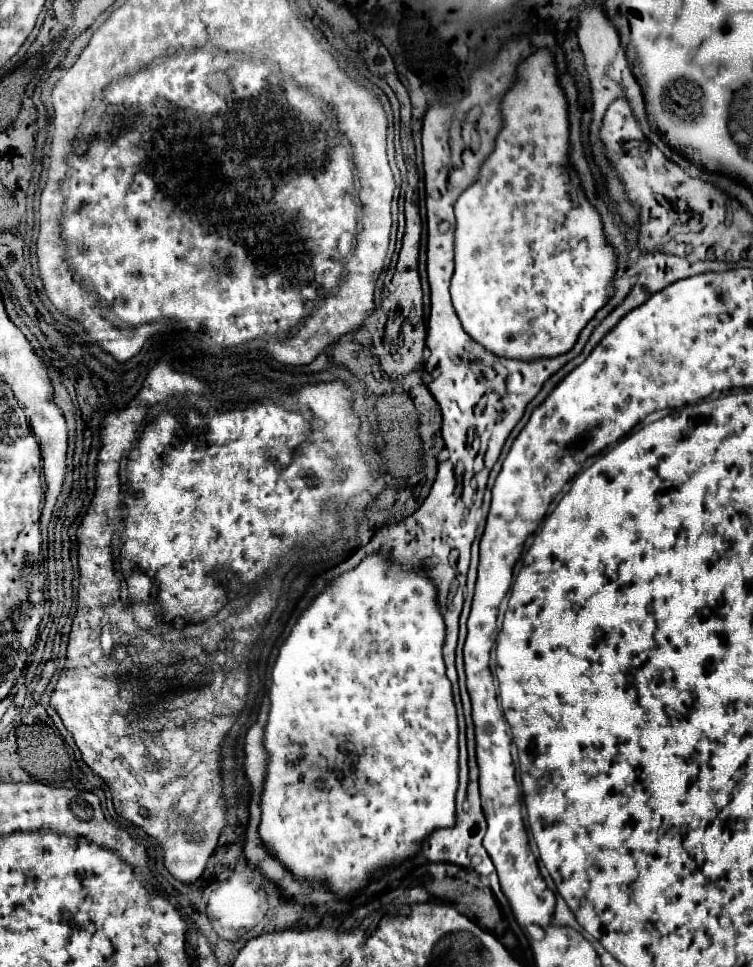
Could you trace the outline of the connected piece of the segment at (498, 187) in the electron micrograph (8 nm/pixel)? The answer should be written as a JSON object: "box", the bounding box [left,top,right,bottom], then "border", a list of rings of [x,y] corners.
{"box":[450,47,618,361],"border":[[[548,47],[538,49],[518,65],[516,81],[502,97],[500,111],[502,129],[496,147],[484,159],[478,179],[454,203],[456,271],[450,295],[464,331],[486,351],[516,361],[548,359],[570,351],[586,323],[608,303],[618,255],[606,241],[602,217],[584,195],[580,177],[572,167],[568,99],[560,85],[554,53]]]}

